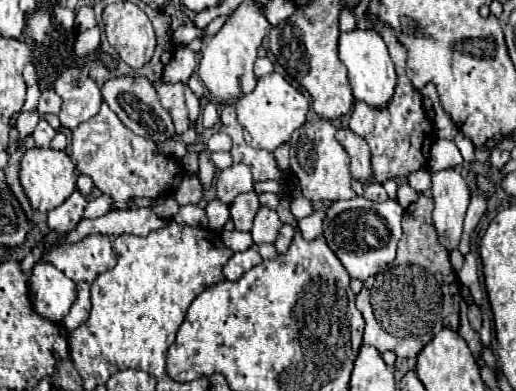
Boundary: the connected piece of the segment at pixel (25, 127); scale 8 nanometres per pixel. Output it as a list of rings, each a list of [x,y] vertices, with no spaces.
[[[38,111],[20,113],[20,117],[18,117],[18,121],[16,121],[16,129],[18,129],[18,133],[20,133],[20,139],[18,139],[18,145],[20,145],[20,147],[22,147],[24,139],[26,139],[28,135],[32,135],[36,123],[38,123]]]

